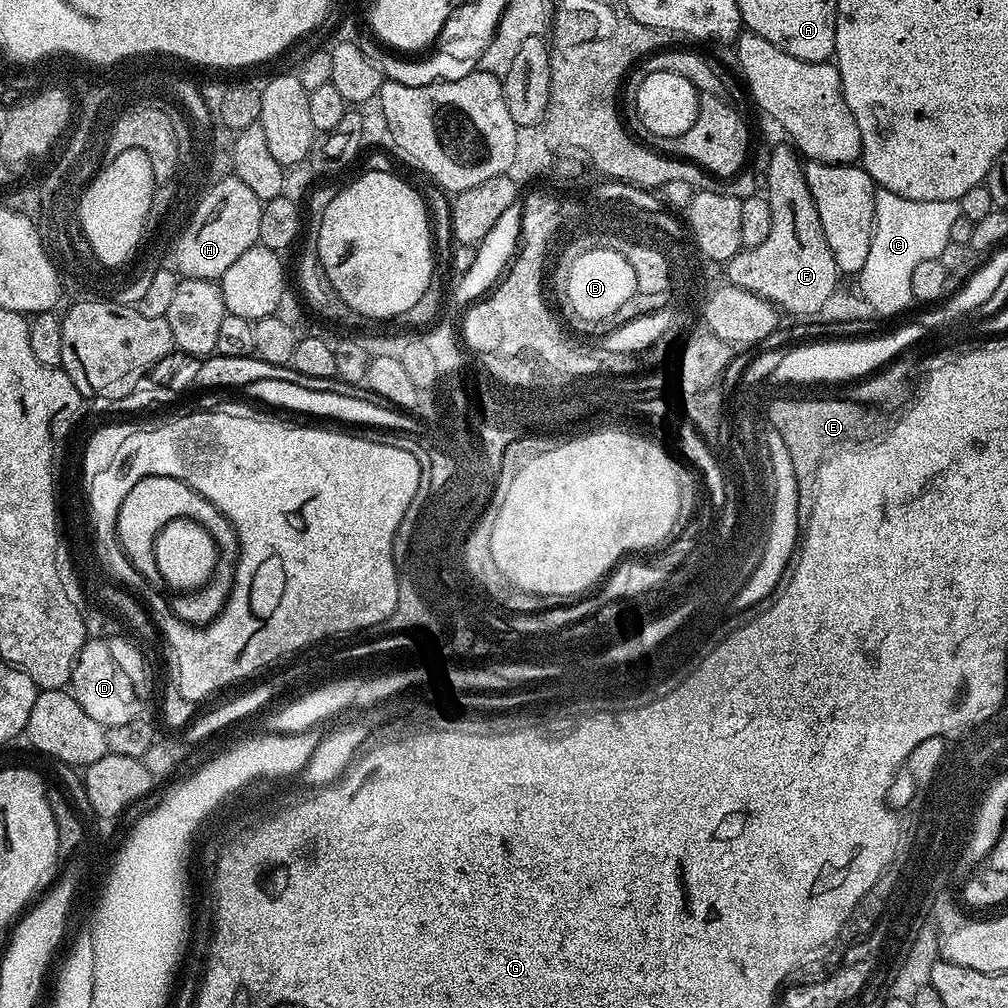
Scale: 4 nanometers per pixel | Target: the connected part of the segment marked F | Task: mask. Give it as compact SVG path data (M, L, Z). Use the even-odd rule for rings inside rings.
M787 143L780 144L769 151L765 174L765 189L770 202L770 238L762 242L762 246L746 248L727 261L727 283L742 290L749 291L776 306L781 313L789 312L796 318L812 318L822 310L825 301L829 300L838 287L838 269L834 262L834 254L830 254L830 246L826 242L826 234L822 230L822 222L818 218L818 206L814 206L814 198L810 194L810 186L806 186L804 164L795 147Z

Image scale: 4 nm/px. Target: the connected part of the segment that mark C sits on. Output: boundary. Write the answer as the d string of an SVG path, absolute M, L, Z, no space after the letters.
M885 190L876 193L876 225L870 238L870 254L858 273L858 292L877 317L896 316L914 304L910 281L914 270L927 260L939 260L951 245L950 230L960 214L955 200L918 202Z

